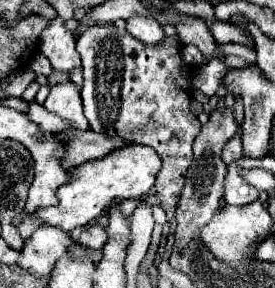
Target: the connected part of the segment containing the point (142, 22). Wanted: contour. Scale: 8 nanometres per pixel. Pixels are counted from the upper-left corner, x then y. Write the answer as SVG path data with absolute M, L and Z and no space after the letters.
M133 16L127 20L127 32L145 44L161 44L165 40L163 26L151 16Z

